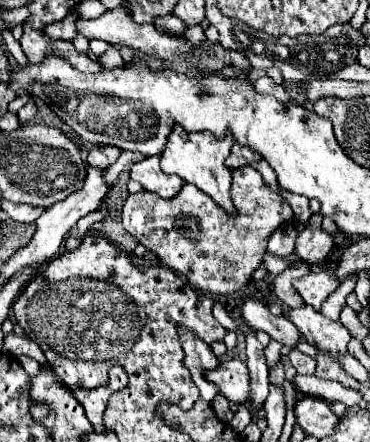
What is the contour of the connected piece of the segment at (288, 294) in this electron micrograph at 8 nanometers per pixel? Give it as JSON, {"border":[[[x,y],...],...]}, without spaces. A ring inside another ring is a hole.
{"border":[[[293,265],[289,269],[285,269],[283,273],[279,273],[273,281],[273,291],[275,295],[287,305],[287,307],[301,307],[301,299],[297,295],[297,291],[293,291],[293,279],[299,279],[305,273],[305,269],[301,265]]]}

